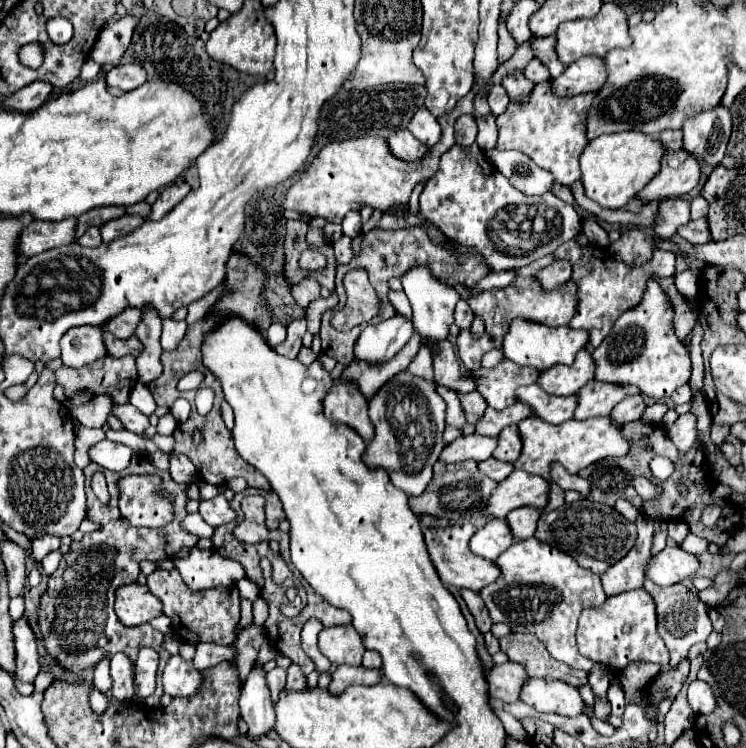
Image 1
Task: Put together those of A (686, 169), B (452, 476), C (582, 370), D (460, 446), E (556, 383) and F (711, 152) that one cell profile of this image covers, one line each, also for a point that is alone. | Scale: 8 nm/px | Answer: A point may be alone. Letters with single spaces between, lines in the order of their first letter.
A
B
C E
D
F

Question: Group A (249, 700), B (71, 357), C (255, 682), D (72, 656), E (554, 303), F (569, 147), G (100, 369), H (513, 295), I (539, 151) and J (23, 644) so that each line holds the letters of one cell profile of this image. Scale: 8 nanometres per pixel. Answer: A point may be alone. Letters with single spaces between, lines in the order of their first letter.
A C
B
D
E H
F I
G
J

